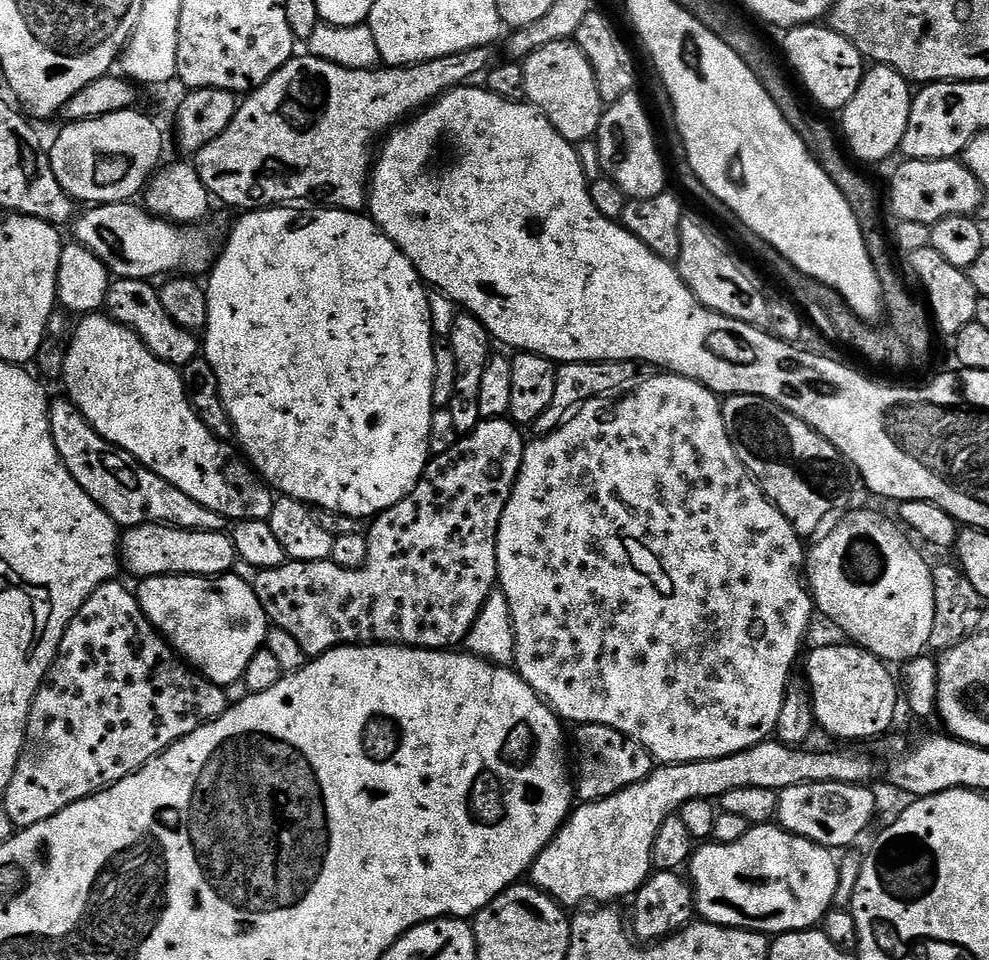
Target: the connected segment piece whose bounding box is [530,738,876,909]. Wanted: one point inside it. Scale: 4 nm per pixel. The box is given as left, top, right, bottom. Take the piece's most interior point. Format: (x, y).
(603, 852)

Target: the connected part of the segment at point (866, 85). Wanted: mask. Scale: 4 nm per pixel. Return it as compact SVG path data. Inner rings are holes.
M886 64L869 67L860 79L854 98L842 110L844 116L844 136L848 139L847 151L876 164L879 160L888 160L900 152L900 143L906 134L906 122L910 122L910 110L914 95L913 85L898 70Z

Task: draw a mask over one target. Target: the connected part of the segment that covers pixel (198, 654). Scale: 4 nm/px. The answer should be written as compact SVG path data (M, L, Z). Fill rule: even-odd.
M221 574L215 578L209 578L207 576L150 576L139 581L140 588L135 589L136 598L140 602L140 608L146 614L146 618L150 623L155 626L156 631L172 645L173 649L191 667L195 668L201 676L205 676L210 682L219 684L221 686L228 685L235 680L242 680L244 678L244 671L246 666L250 666L250 658L254 658L254 654L258 654L260 649L265 647L268 630L270 627L270 621L268 615L262 610L262 602L258 602L256 597L256 592L252 588L251 583L246 579L243 580L242 577L236 576L237 574Z

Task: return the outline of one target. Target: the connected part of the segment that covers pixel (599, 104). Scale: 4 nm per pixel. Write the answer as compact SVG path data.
M572 40L550 42L542 50L534 50L523 60L524 81L526 82L526 100L537 112L540 112L573 146L584 140L593 139L604 117L606 105L598 94L598 82L586 54Z

